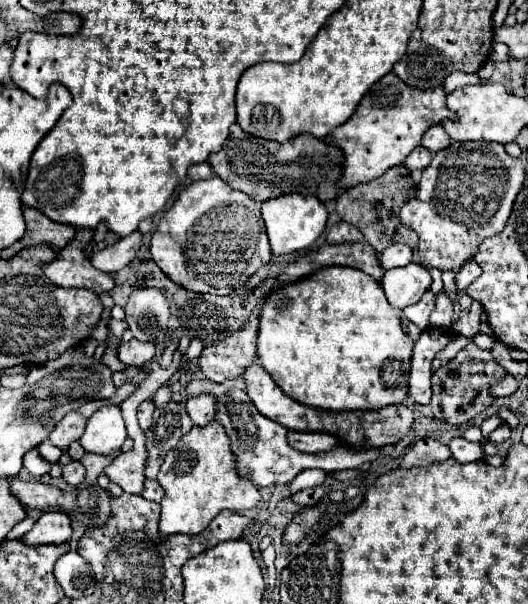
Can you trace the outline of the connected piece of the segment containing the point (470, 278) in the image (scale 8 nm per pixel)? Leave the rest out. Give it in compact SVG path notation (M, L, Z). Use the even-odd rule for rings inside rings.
M470 260L470 264L466 264L458 274L456 274L456 286L458 290L466 290L470 282L474 282L480 276L480 268L474 260Z

